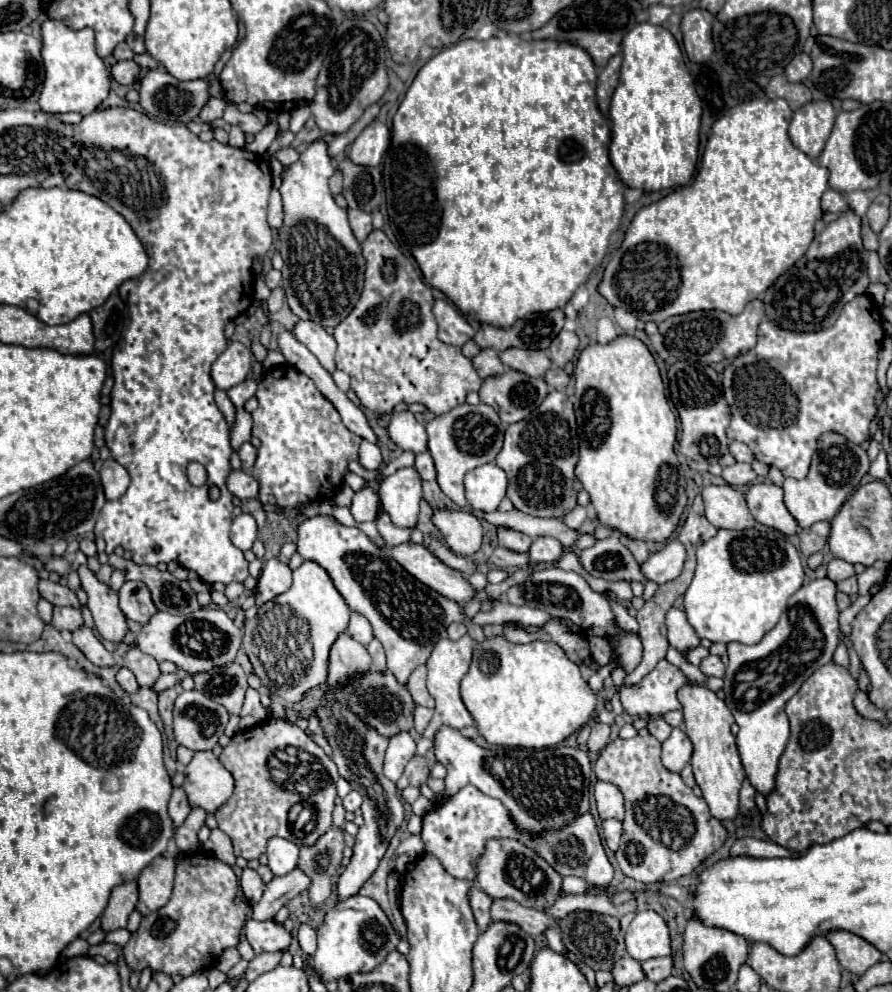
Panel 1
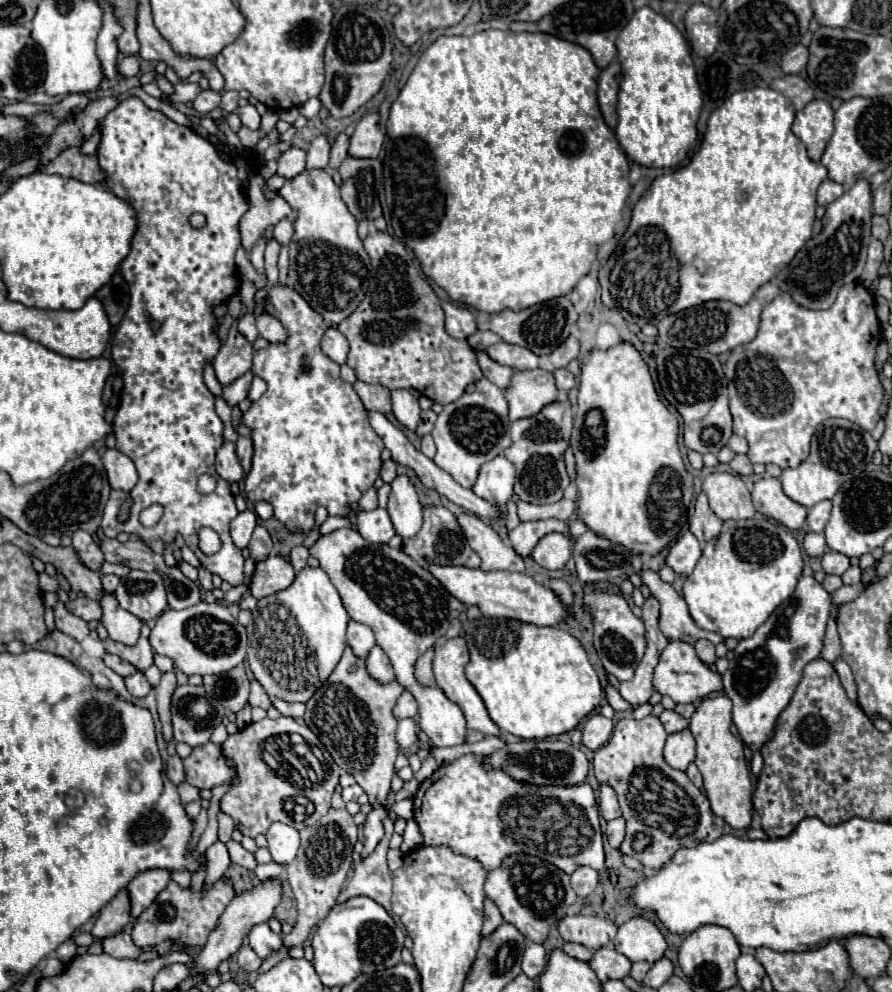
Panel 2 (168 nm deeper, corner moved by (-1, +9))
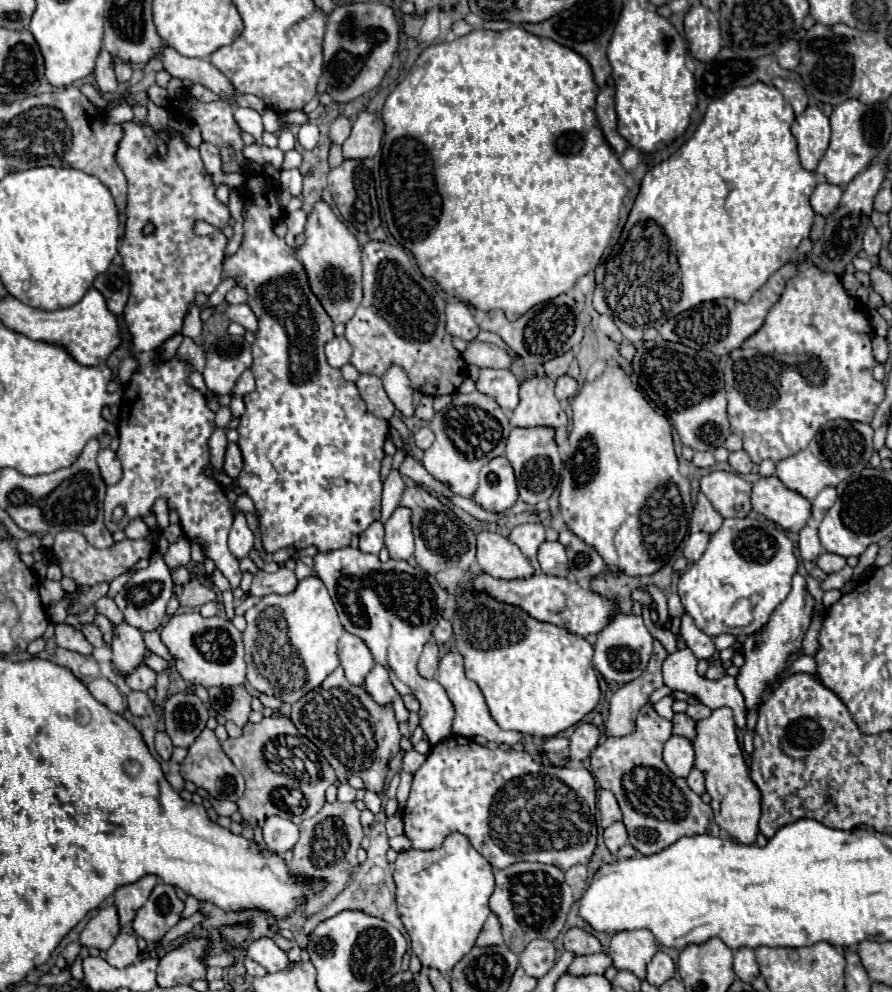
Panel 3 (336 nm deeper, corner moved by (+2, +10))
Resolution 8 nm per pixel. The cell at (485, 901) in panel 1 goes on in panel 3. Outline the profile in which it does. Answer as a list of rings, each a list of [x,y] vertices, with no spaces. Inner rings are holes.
[[[494,914],[488,916],[482,932],[476,938],[476,946],[498,946],[502,944],[502,930],[500,930],[500,922]]]

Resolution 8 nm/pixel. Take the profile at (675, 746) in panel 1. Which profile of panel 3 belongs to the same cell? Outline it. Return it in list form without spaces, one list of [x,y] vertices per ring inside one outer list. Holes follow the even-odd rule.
[[[670,736],[664,744],[664,762],[674,776],[686,778],[694,766],[692,742],[682,736]]]

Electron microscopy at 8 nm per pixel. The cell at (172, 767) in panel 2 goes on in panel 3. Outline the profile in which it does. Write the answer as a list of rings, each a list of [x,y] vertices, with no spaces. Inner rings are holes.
[[[156,732],[156,740],[154,740],[154,744],[156,744],[156,752],[164,758],[164,760],[170,760],[170,756],[172,756],[172,742],[170,742],[170,738],[166,736],[166,732]]]

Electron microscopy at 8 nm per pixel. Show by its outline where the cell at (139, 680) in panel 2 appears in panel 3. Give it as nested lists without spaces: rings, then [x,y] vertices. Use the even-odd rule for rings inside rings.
[[[130,692],[128,708],[134,716],[154,716],[154,704],[150,702],[146,692]]]

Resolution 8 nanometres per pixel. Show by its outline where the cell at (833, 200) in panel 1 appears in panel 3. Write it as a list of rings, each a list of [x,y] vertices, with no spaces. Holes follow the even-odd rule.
[[[818,184],[810,196],[810,206],[816,214],[820,216],[830,216],[830,212],[836,210],[838,202],[840,202],[840,196],[842,196],[842,190],[840,186],[834,186],[834,184]]]

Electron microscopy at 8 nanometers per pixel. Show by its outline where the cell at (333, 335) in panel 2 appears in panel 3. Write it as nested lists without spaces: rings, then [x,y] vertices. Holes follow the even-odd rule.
[[[336,336],[332,342],[326,344],[326,358],[328,364],[334,368],[342,368],[350,360],[350,354],[352,354],[352,346],[344,336]]]

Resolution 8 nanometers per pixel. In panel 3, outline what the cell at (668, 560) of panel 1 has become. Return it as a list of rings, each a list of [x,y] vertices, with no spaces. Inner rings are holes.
[[[708,532],[690,534],[690,538],[686,540],[686,546],[684,546],[684,556],[686,556],[686,560],[688,560],[690,564],[696,562],[696,560],[704,554],[708,542],[710,542],[710,534],[708,534]]]

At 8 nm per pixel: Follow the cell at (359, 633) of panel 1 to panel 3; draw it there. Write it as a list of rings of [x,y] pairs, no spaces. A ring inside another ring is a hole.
[[[344,632],[338,642],[338,658],[348,682],[364,688],[362,680],[366,678],[366,672],[374,668],[374,658],[372,652],[366,648],[366,644],[358,636]]]

